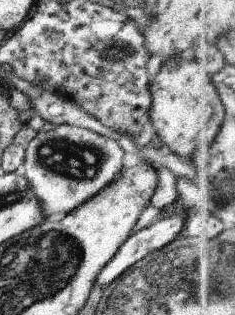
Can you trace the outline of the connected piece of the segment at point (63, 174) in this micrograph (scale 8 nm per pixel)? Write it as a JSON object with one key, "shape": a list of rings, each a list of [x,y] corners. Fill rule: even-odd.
{"shape":[[[62,123],[53,129],[40,130],[36,133],[34,138],[25,146],[25,155],[19,171],[29,182],[29,189],[38,199],[46,220],[47,216],[52,216],[60,210],[64,214],[69,213],[116,179],[122,168],[122,153],[122,149],[113,139],[89,129]]]}

